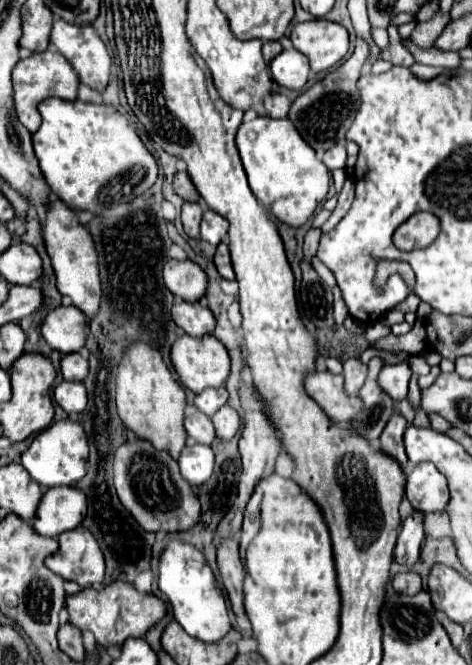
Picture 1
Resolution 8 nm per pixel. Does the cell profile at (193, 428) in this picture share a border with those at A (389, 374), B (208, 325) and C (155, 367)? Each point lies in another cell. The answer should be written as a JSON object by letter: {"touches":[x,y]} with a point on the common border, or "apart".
{"A":"apart","B":"apart","C":{"touches":[184,427]}}

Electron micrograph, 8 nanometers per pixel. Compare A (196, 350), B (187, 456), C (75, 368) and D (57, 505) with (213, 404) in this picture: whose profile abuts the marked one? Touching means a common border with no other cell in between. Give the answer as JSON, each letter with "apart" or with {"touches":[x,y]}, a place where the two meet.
{"A":{"touches":[209,387]},"B":"apart","C":"apart","D":"apart"}

